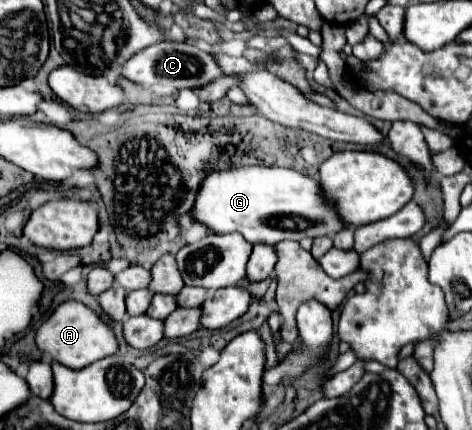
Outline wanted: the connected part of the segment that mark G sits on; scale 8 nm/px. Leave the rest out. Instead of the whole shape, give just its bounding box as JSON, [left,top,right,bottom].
[191,166,345,246]

